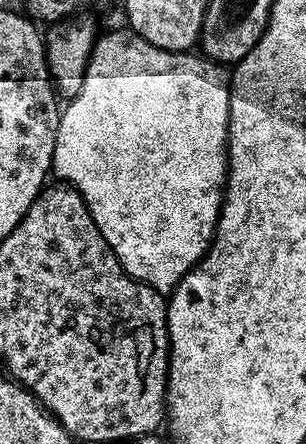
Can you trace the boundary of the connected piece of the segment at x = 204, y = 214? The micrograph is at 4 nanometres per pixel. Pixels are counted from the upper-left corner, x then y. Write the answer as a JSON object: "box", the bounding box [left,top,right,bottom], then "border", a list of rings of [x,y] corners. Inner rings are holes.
{"box":[52,31,227,287],"border":[[[123,31],[109,36],[104,46],[98,51],[98,57],[93,65],[85,91],[79,97],[76,105],[71,106],[68,114],[63,114],[56,131],[56,146],[52,160],[52,173],[57,177],[65,177],[78,191],[85,196],[96,216],[98,231],[106,239],[110,251],[114,251],[114,259],[122,263],[122,267],[140,280],[157,287],[167,287],[177,277],[189,261],[195,256],[197,249],[204,244],[210,228],[210,218],[214,212],[214,198],[218,188],[218,178],[222,172],[222,154],[224,152],[224,100],[226,99],[227,76],[221,70],[204,65],[195,56],[184,51],[163,49],[142,35],[131,31]]]}

